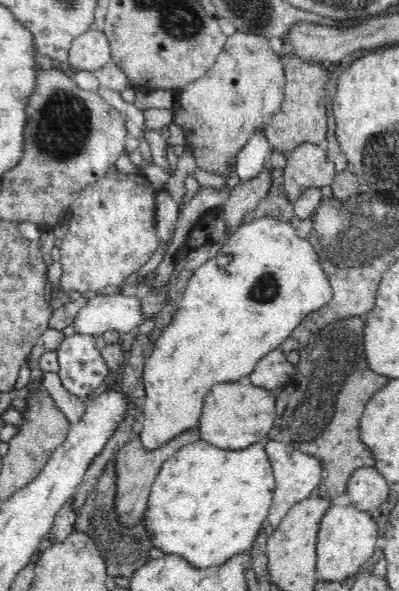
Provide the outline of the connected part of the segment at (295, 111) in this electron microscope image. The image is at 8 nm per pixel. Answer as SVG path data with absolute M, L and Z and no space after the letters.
M291 57L285 63L285 87L281 107L265 126L262 133L273 149L288 153L300 143L325 144L327 113L325 110L325 84L331 76L321 63L307 63Z

